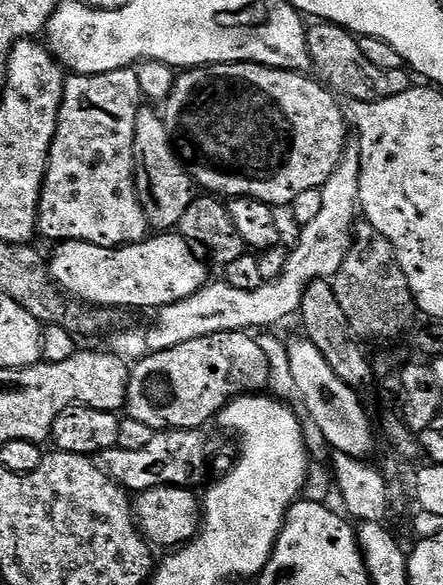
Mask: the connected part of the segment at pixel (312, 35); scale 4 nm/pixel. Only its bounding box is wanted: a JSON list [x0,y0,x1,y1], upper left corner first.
[307,21,412,103]

